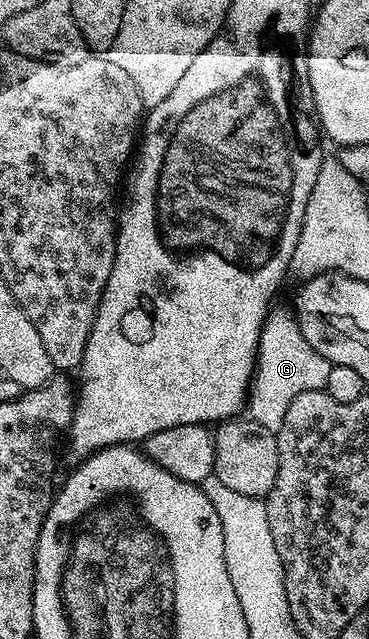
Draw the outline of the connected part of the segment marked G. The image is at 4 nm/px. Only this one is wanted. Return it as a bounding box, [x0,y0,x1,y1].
[247,309,330,432]

